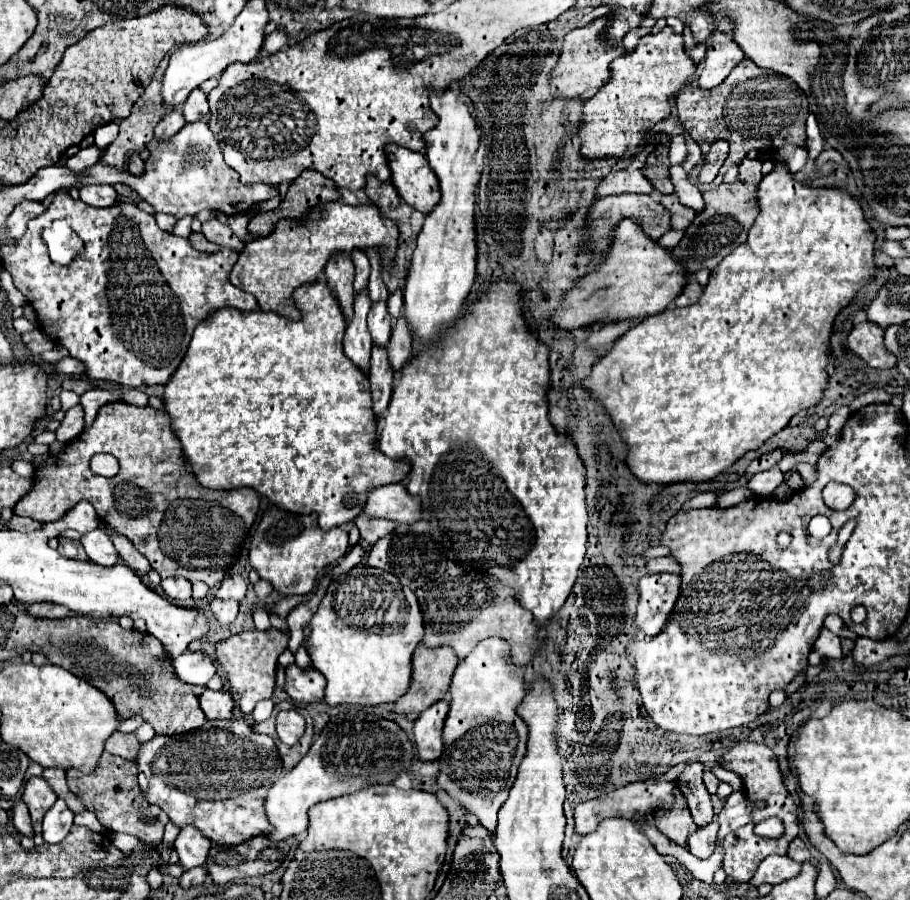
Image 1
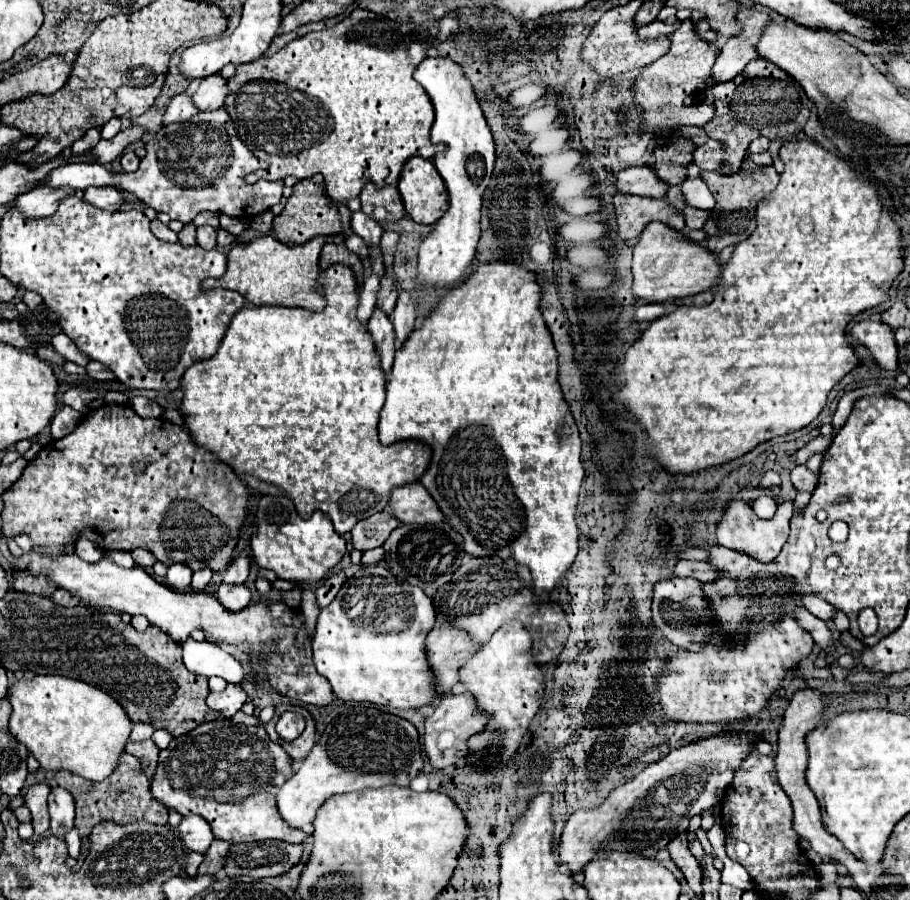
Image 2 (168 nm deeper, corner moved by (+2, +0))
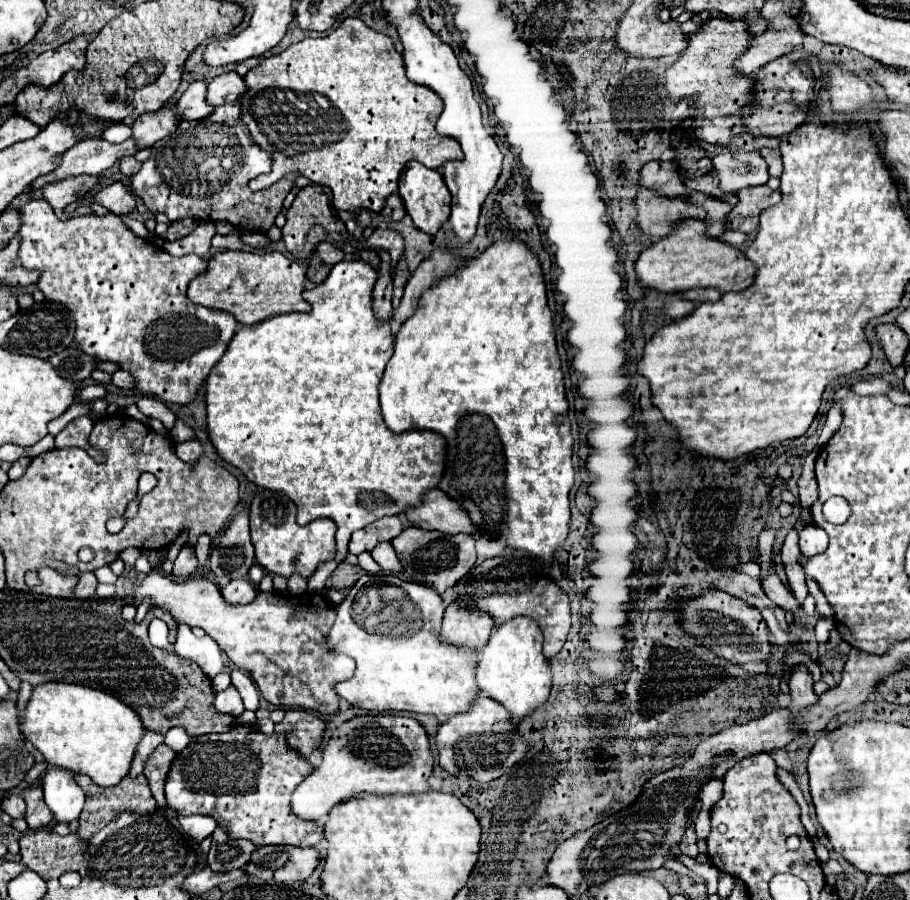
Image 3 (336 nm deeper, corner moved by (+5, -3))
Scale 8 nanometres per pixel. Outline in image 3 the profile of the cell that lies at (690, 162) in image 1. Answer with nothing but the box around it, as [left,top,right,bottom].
[727,186,781,234]

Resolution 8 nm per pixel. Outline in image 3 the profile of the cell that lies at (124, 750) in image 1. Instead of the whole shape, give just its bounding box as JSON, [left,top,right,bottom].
[145,744,177,816]

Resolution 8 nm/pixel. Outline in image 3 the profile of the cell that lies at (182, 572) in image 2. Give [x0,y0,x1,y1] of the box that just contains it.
[173,544,197,580]

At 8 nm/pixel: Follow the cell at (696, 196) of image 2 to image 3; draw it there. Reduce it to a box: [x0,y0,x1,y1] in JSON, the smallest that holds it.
[687,176,737,204]

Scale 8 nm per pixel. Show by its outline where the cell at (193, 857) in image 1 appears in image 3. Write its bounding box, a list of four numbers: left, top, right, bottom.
[179,816,217,842]

